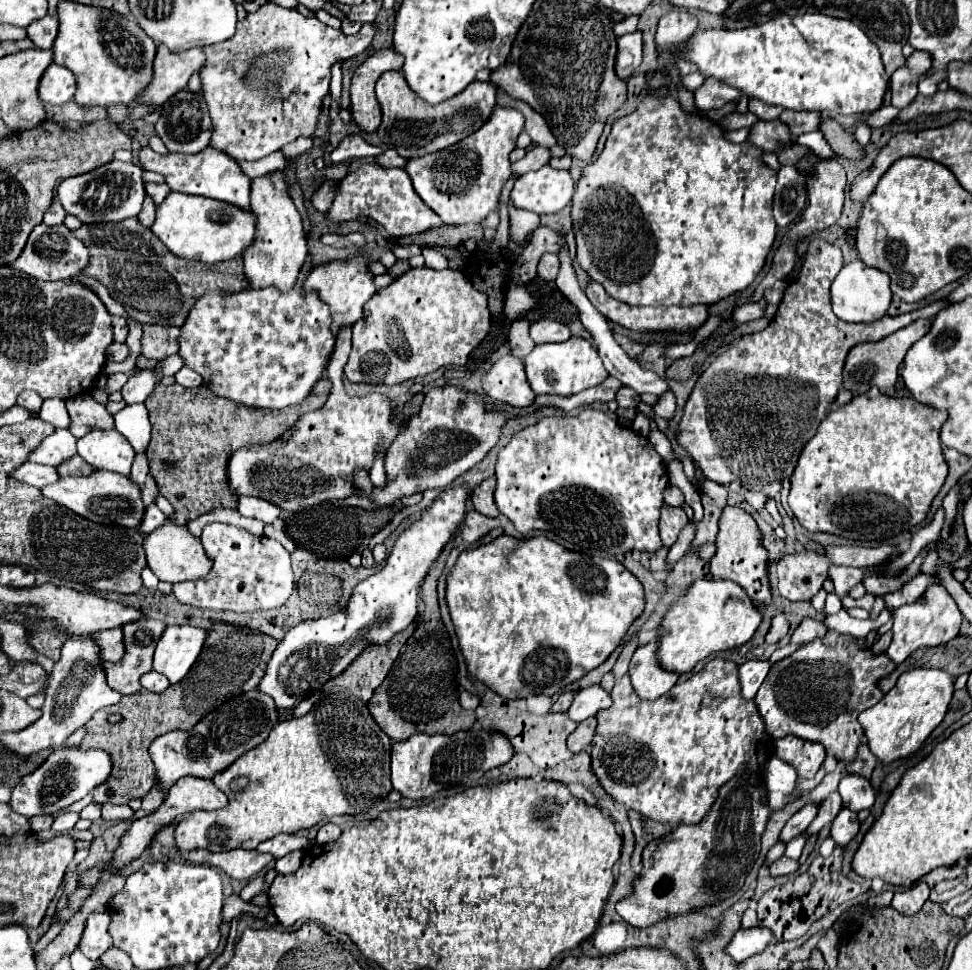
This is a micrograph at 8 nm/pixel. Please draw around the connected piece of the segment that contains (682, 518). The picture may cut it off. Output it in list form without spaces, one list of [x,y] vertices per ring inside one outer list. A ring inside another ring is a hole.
[[[665,504],[661,510],[661,522],[659,522],[659,534],[661,534],[663,546],[673,546],[681,528],[687,522],[689,522],[689,518],[683,508],[673,508],[673,506]]]

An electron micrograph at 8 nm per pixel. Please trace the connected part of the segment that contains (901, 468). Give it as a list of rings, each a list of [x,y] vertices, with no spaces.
[[[877,388],[873,390],[867,390],[865,394],[859,394],[855,396],[851,402],[847,402],[845,406],[839,406],[839,408],[833,408],[823,420],[821,420],[821,426],[817,428],[817,434],[805,444],[805,450],[795,466],[795,472],[791,476],[791,492],[789,492],[789,508],[793,512],[793,516],[799,520],[799,524],[809,530],[809,532],[829,532],[829,534],[835,534],[835,536],[843,536],[843,538],[849,538],[853,542],[859,542],[859,544],[873,544],[873,542],[883,542],[887,538],[893,538],[917,524],[921,524],[931,508],[931,502],[933,498],[939,494],[945,478],[947,478],[947,462],[943,458],[943,450],[941,450],[941,442],[939,442],[939,430],[941,426],[945,424],[947,420],[947,414],[937,410],[937,408],[931,408],[931,406],[923,406],[919,404],[915,398],[891,398],[891,396],[885,396],[881,394]]]

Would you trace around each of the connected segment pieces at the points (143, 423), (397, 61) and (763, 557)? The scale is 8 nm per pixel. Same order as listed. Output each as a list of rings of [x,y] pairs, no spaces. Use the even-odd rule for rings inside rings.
[[[131,404],[127,410],[117,412],[115,428],[131,442],[135,452],[145,452],[151,436],[151,424],[147,416],[147,408],[143,404]]]
[[[393,48],[375,50],[353,74],[351,116],[365,132],[375,132],[381,124],[381,108],[375,96],[375,82],[387,70],[401,70],[403,58]]]
[[[725,506],[715,544],[717,544],[717,552],[709,562],[711,574],[737,582],[741,588],[745,588],[751,600],[769,604],[771,602],[771,588],[769,588],[769,578],[767,578],[769,560],[767,560],[767,550],[761,544],[761,530],[757,522],[753,520],[753,516],[737,506]]]

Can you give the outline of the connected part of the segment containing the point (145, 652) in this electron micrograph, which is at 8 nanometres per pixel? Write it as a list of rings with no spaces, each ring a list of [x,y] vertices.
[[[141,618],[123,626],[125,656],[121,662],[105,662],[107,682],[121,694],[135,694],[141,690],[139,678],[151,670],[155,646],[167,628],[165,622],[155,618]]]

